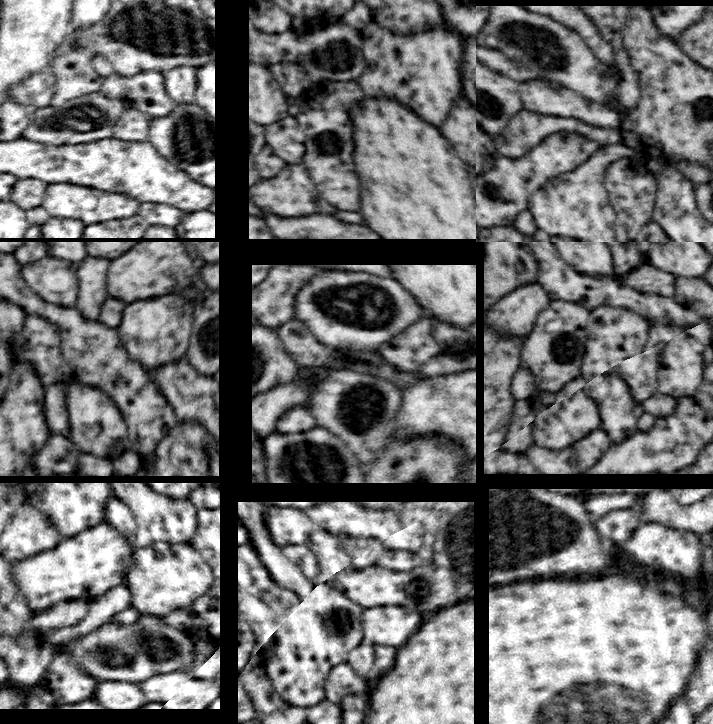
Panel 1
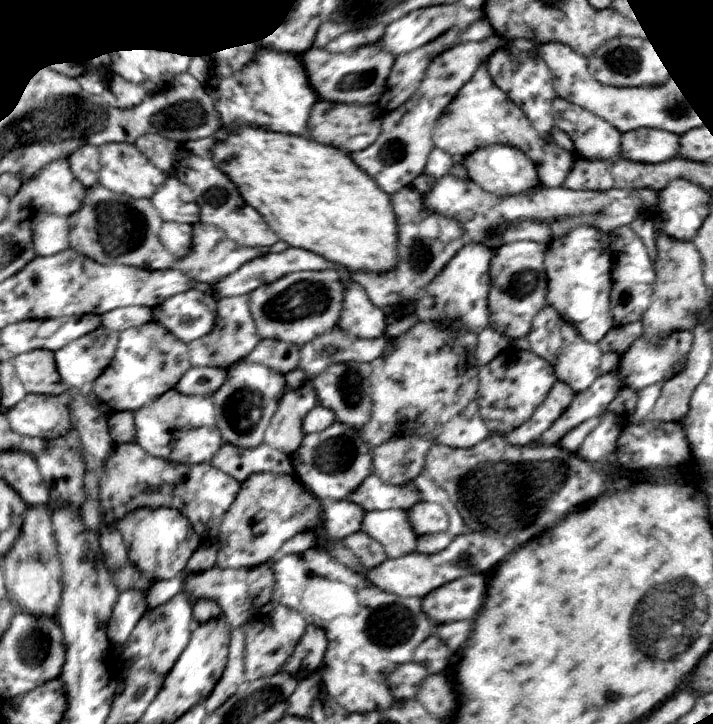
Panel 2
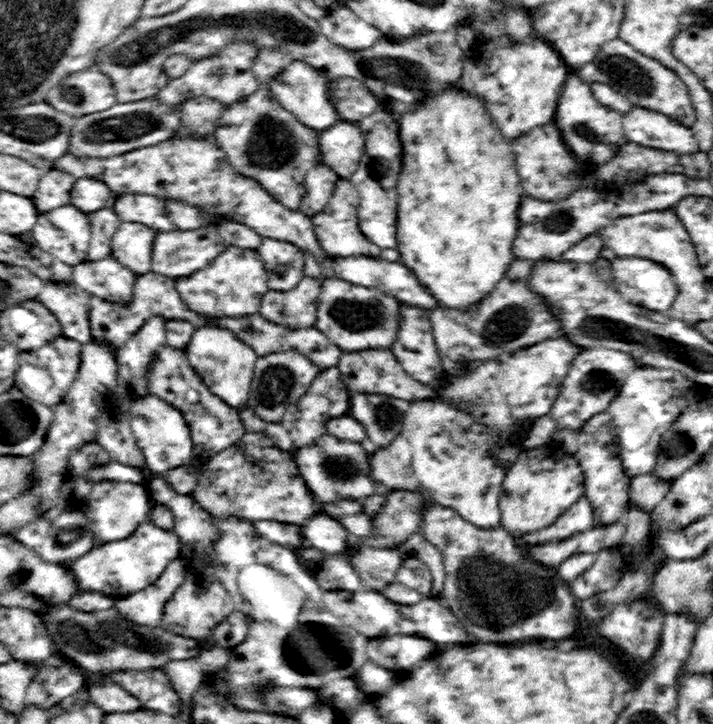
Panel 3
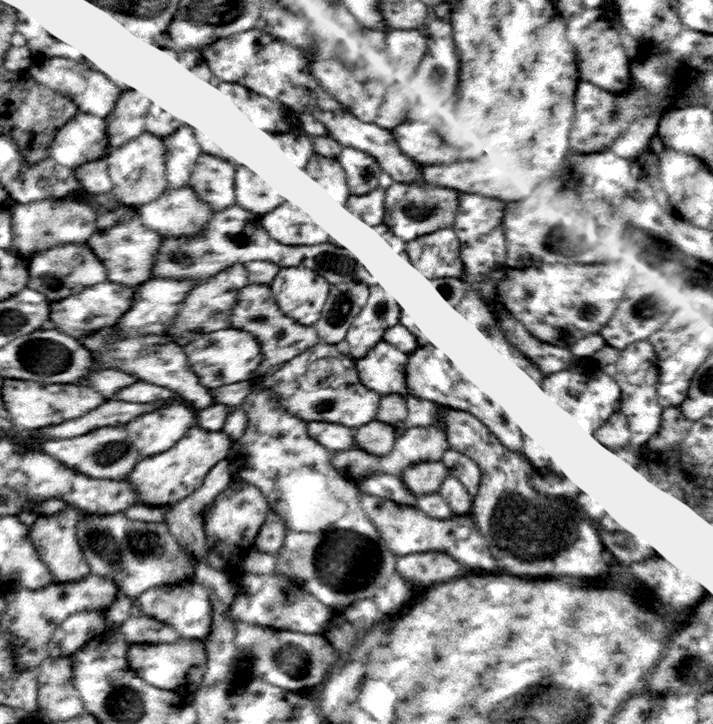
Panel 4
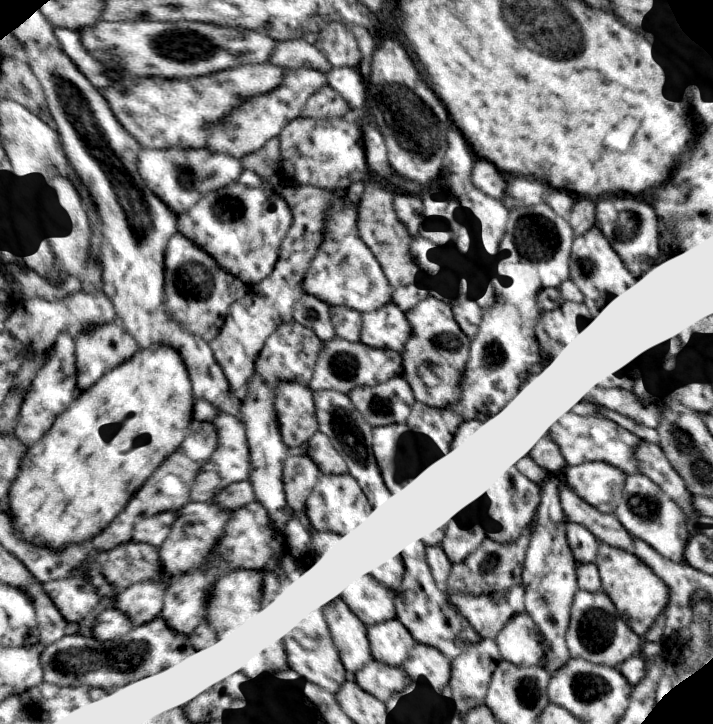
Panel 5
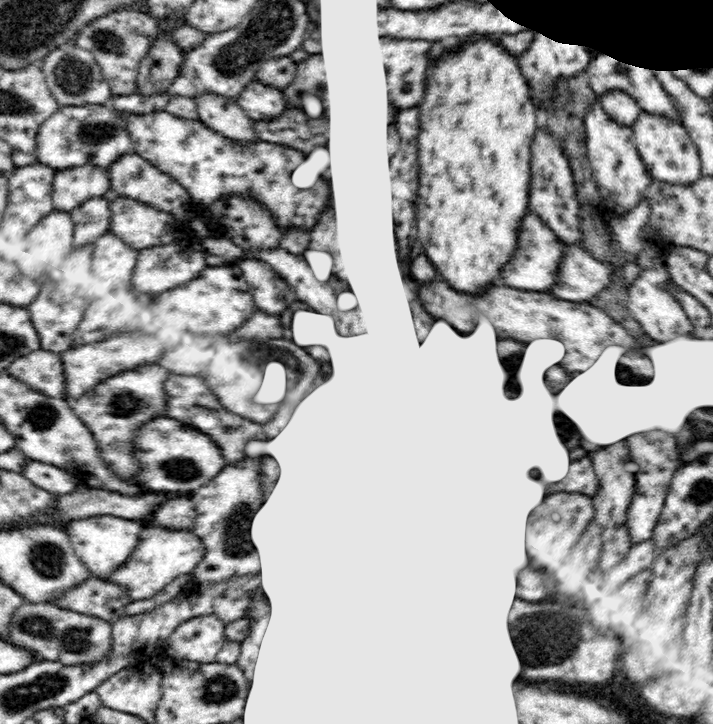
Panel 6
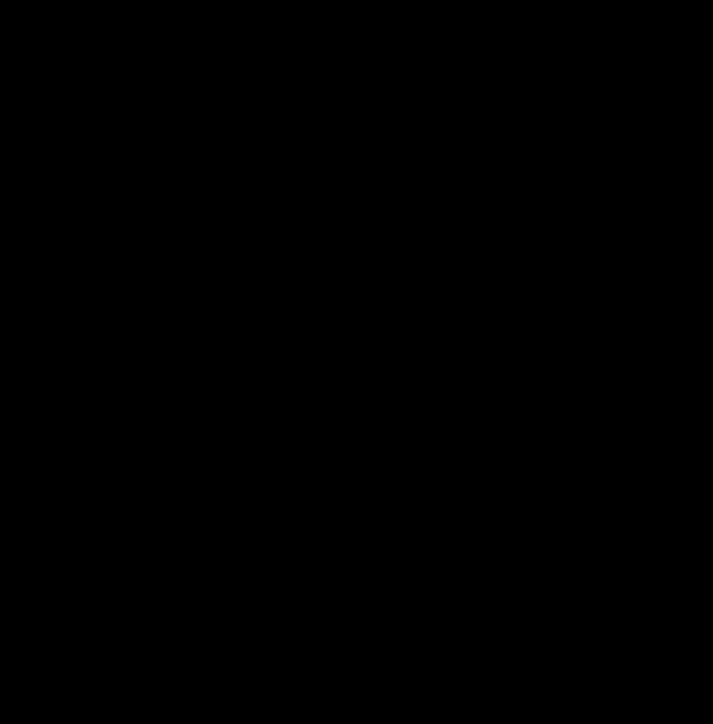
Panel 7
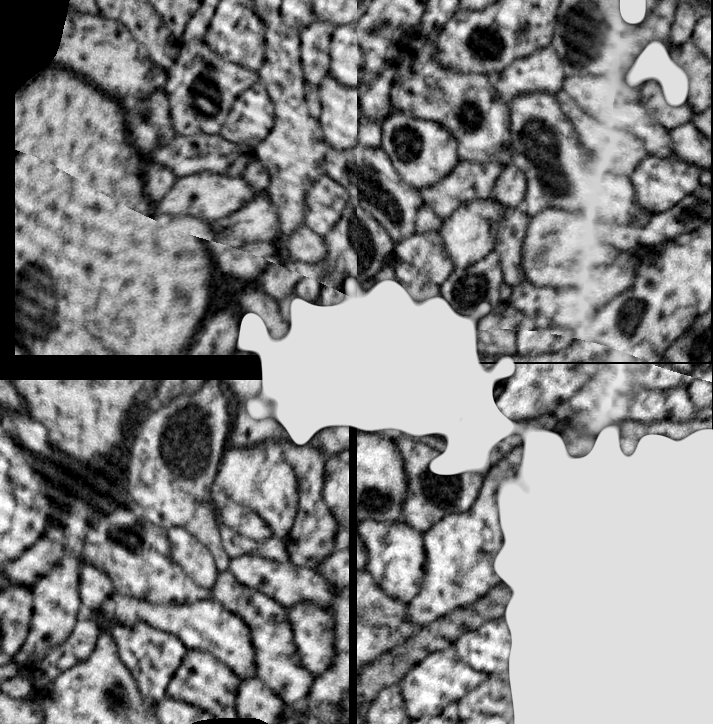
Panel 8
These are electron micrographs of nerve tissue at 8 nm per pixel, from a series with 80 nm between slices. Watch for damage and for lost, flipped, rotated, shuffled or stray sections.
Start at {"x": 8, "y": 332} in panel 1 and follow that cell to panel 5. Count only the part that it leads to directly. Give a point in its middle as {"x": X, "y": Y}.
{"x": 470, "y": 675}

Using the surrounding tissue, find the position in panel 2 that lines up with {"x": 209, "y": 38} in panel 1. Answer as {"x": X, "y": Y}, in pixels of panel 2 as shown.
{"x": 100, "y": 114}

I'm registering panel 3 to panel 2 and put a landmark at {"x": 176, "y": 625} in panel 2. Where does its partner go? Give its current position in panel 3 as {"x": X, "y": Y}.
{"x": 132, "y": 509}

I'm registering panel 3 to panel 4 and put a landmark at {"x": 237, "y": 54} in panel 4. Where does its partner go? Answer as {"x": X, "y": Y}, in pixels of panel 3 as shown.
{"x": 140, "y": 169}

